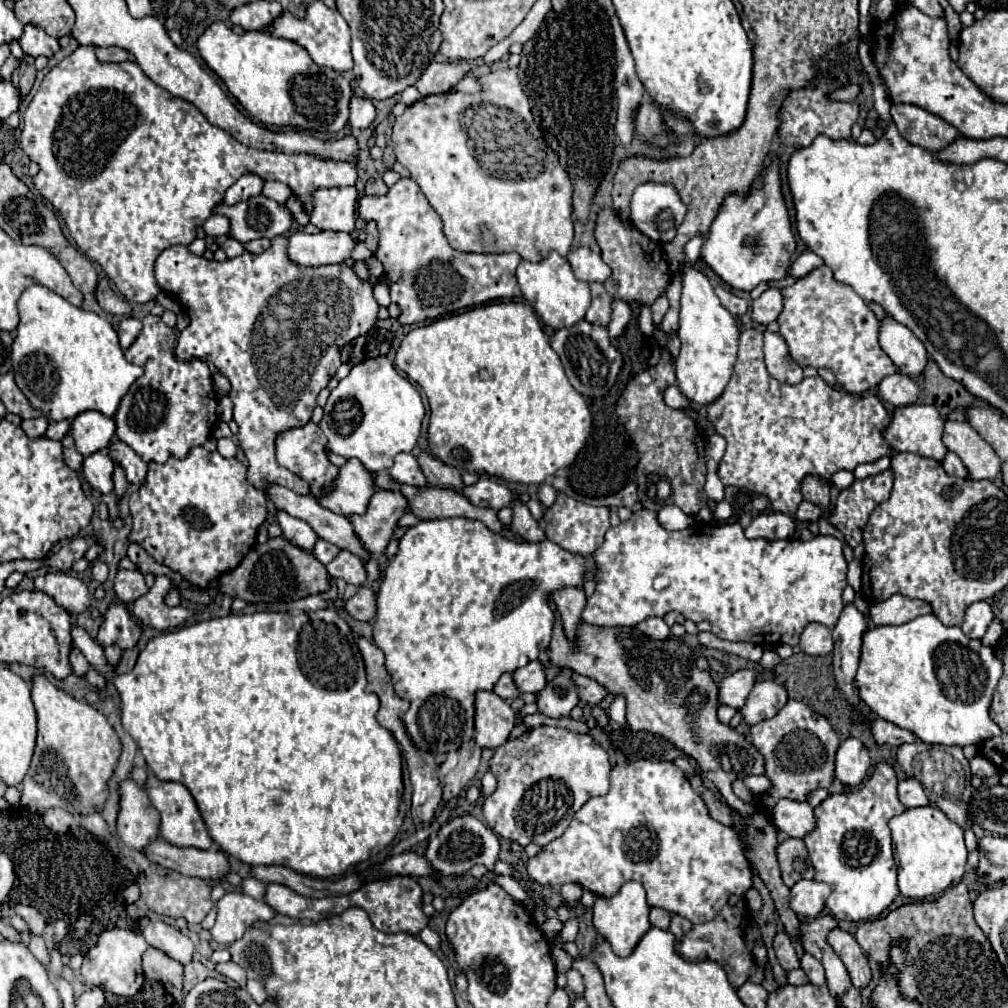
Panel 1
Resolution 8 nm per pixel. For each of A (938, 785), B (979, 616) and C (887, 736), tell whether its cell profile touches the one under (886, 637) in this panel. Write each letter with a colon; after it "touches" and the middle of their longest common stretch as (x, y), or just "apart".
A: touches (938, 744)
B: touches (967, 635)
C: touches (897, 726)

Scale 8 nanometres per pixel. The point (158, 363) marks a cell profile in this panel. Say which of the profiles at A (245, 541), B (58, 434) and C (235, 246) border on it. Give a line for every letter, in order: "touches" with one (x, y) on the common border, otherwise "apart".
A: touches (175, 457)
B: apart
C: apart

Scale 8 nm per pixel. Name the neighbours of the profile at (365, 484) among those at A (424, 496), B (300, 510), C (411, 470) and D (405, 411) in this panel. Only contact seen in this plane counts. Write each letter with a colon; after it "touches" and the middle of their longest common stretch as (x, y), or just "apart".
A: touches (373, 481)
B: touches (329, 509)
C: apart
D: touches (361, 463)

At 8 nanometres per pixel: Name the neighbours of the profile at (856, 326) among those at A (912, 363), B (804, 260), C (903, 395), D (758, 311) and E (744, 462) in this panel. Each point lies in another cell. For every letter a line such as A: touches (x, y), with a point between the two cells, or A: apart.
A: touches (883, 349)
B: touches (811, 271)
C: touches (883, 378)
D: touches (783, 304)
E: touches (852, 392)

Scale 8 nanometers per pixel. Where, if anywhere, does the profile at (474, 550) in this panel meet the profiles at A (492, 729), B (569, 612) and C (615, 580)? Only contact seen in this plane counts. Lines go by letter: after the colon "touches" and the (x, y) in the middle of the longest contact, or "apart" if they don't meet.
A: touches (474, 709)
B: touches (563, 587)
C: touches (593, 563)

